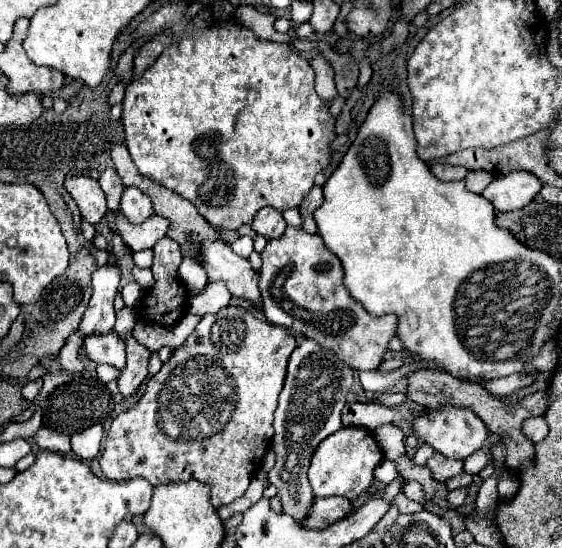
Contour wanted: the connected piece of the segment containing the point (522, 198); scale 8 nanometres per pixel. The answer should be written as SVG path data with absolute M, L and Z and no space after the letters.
M512 171L496 175L482 195L494 205L496 211L516 211L528 205L540 189L542 185L536 175L528 171Z

